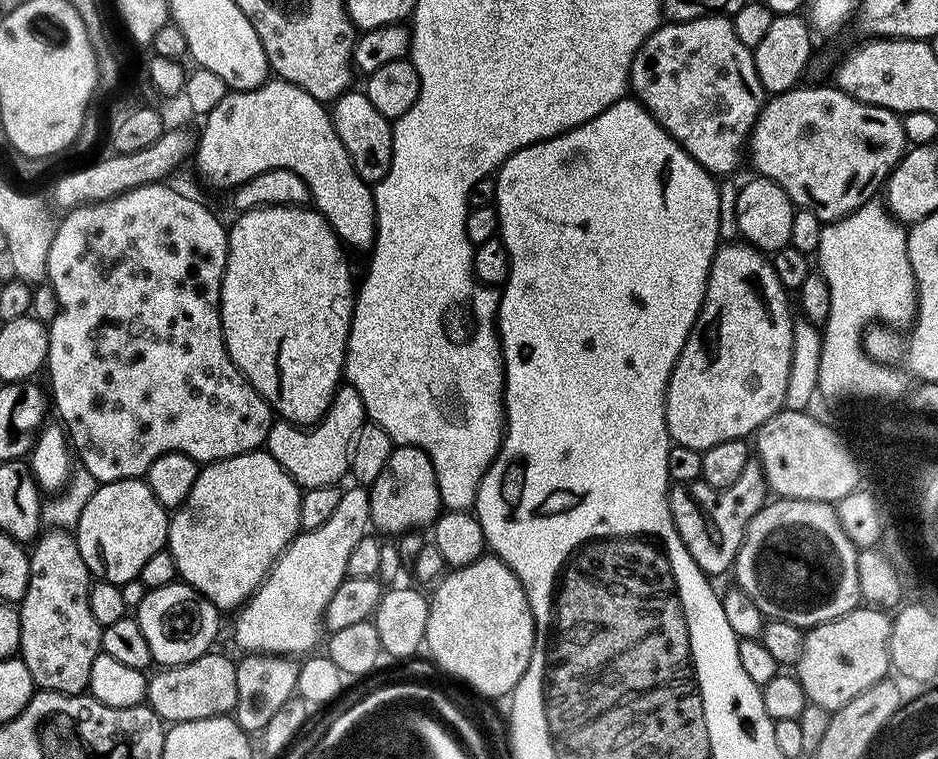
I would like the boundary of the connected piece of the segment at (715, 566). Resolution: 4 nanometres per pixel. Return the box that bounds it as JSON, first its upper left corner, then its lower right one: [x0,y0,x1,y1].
[668,462,770,578]

